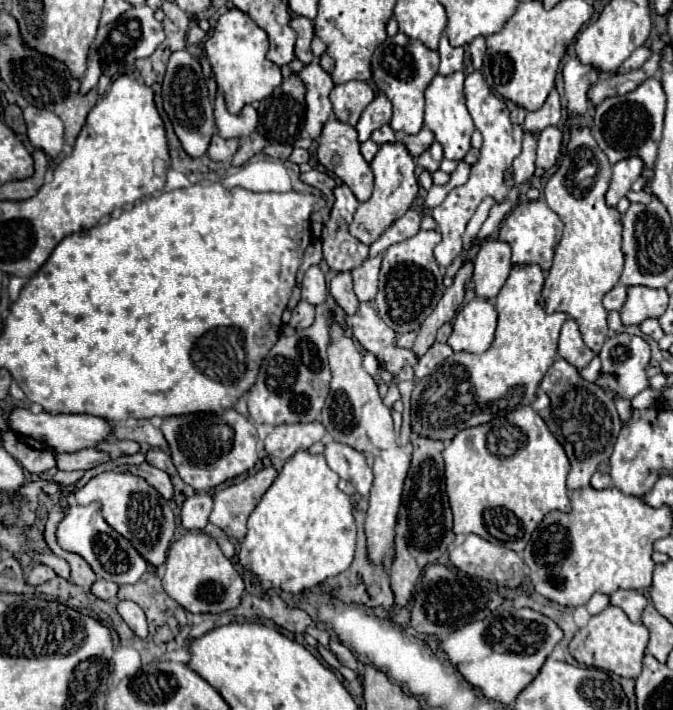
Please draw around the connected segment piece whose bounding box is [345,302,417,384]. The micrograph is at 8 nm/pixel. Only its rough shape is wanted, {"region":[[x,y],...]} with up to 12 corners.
{"region":[[361,302],[345,316],[353,338],[381,368],[397,374],[415,366],[413,350],[395,342],[383,324],[375,302]]}

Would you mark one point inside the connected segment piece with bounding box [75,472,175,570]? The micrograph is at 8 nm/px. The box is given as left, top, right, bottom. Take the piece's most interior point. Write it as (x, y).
(131, 507)

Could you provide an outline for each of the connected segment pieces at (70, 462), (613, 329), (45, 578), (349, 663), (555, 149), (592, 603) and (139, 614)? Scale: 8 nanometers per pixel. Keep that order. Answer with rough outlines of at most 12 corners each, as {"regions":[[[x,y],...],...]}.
{"regions":[[[97,448],[57,454],[59,470],[91,470],[109,462]],[[609,312],[609,336],[625,332],[619,312]],[[39,564],[29,572],[27,584],[39,586],[55,578],[49,566]],[[339,640],[329,642],[329,650],[343,666],[357,670],[355,656]],[[545,128],[537,138],[537,166],[555,166],[563,144],[561,130]],[[595,594],[587,604],[589,614],[599,614],[607,604],[609,596]],[[125,600],[117,612],[139,638],[147,638],[147,620],[137,604]]]}

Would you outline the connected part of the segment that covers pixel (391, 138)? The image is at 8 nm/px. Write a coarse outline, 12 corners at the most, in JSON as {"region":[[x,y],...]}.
{"region":[[383,126],[371,134],[375,144],[395,142],[395,132]]}

